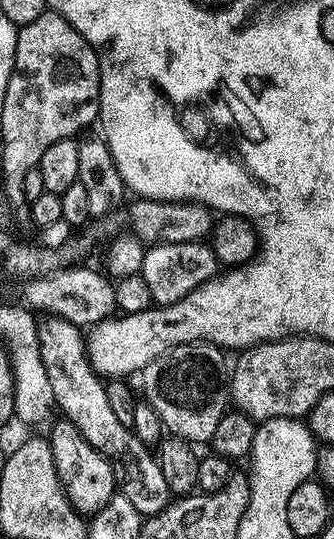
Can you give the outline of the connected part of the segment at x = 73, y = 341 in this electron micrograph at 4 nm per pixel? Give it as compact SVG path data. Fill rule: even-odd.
M47 314L38 319L38 336L41 348L41 358L46 369L47 377L51 388L53 388L54 405L70 423L79 420L79 412L113 412L110 409L109 398L106 385L99 374L91 365L87 357L85 338L80 334L82 332L78 325L63 319L60 316Z

